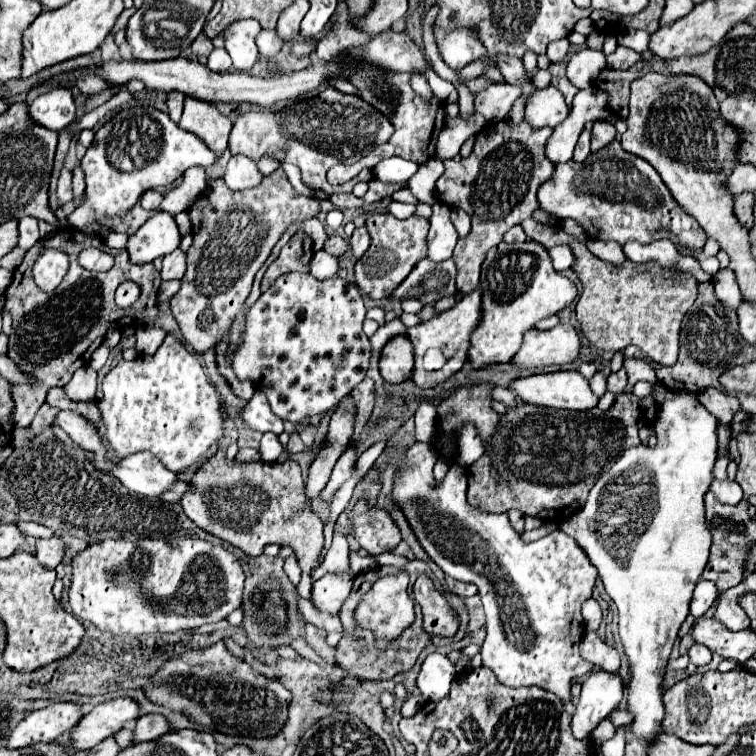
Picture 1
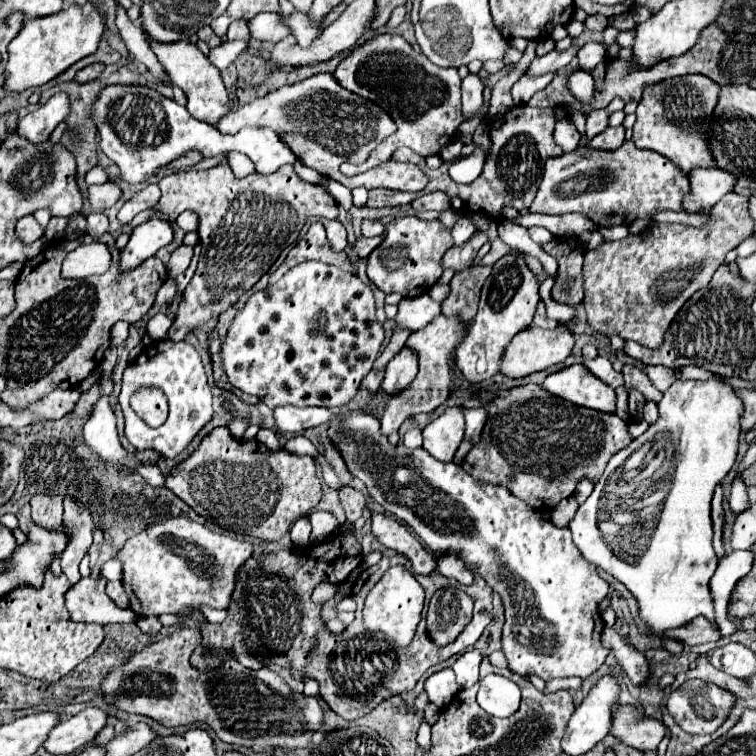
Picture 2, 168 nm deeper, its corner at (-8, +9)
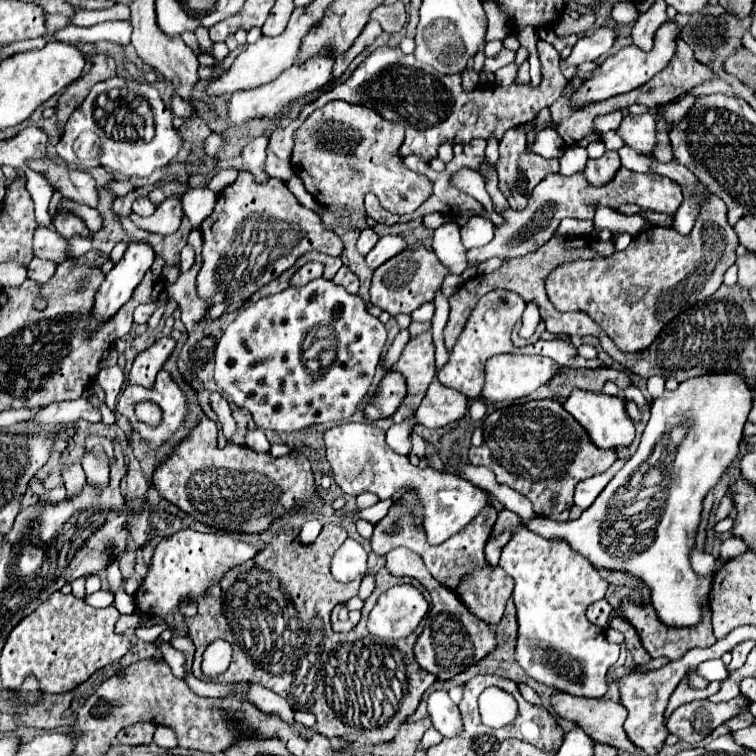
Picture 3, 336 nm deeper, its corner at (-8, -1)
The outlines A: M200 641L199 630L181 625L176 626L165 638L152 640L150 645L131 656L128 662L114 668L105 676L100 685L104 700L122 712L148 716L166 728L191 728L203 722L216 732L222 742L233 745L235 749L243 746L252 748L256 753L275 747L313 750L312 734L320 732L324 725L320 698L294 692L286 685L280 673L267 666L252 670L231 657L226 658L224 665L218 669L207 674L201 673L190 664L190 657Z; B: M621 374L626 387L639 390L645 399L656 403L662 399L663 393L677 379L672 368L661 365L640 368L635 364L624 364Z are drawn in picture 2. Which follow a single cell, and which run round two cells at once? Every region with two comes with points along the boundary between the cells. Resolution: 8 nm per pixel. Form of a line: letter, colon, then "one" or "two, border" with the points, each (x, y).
A: one
B: two, border (644, 368), (649, 381), (662, 393)

